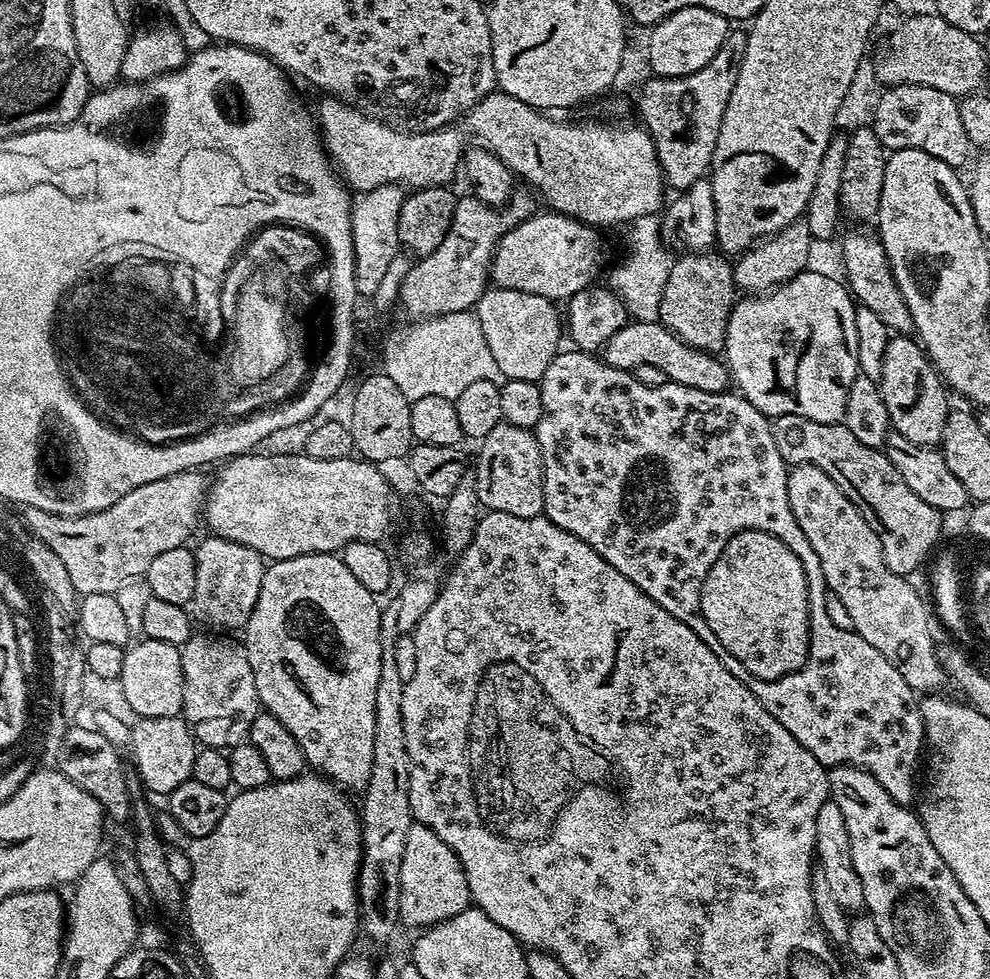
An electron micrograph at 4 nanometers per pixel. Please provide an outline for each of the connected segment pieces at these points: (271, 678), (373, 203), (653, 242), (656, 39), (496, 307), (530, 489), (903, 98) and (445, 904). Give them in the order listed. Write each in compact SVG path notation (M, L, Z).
M315 552L298 558L286 558L269 563L264 570L261 589L258 590L257 604L250 614L248 623L242 629L244 642L242 649L247 656L250 669L253 670L254 686L257 688L259 707L269 712L290 734L294 734L294 742L302 746L307 767L319 775L329 779L341 789L356 788L363 790L370 778L370 762L374 762L374 697L378 687L378 674L382 670L382 646L380 645L379 628L382 604L377 593L366 590L366 586L358 583L358 578L346 570L343 559L339 555L326 552Z
M386 184L359 193L352 206L352 233L354 234L354 282L361 297L375 297L390 262L401 255L402 249L398 238L398 214L406 192L403 187Z
M659 213L643 215L632 221L626 230L628 252L624 260L615 266L607 281L609 289L623 301L635 321L658 322L660 319L663 291L676 259L675 253L669 252L671 249L666 245L662 231L663 217Z
M690 6L686 10L678 10L670 14L662 22L651 25L648 36L648 64L655 75L660 78L673 76L689 76L714 58L728 36L730 22L722 18L722 14L714 14L714 10L706 10L698 6Z
M488 288L485 289L485 292L482 298L479 299L479 302L476 304L474 309L474 315L476 320L479 322L479 326L482 328L482 334L485 335L486 344L490 349L490 354L494 357L494 362L498 363L498 368L501 377L504 377L507 380L516 380L516 381L534 381L538 382L541 377L544 376L546 370L552 365L553 359L556 357L556 353L561 349L562 344L560 344L560 338L564 336L564 324L562 321L562 314L557 310L559 308L555 301L539 297L538 294L527 294L518 290L506 290L505 288Z
M500 423L479 441L480 457L474 460L474 471L477 480L477 492L481 509L502 514L514 514L514 518L534 518L544 510L544 463L542 450L538 446L535 431L522 426Z
M893 84L885 87L878 98L876 113L870 125L878 134L878 142L889 153L898 150L926 150L942 162L957 170L963 169L968 160L968 152L973 151L962 127L960 102L957 97L942 94L934 86L921 84Z
M413 822L406 834L406 850L402 850L400 875L400 919L406 925L423 930L462 914L472 904L470 886L458 862L458 854L426 826Z

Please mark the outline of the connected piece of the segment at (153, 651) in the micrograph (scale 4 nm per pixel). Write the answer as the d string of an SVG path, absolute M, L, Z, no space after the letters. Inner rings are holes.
M140 638L124 653L120 682L122 692L136 718L170 718L183 713L183 670L181 649L175 644Z

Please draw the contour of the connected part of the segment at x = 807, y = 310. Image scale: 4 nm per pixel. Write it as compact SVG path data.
M807 270L799 272L793 280L779 284L771 292L748 294L737 299L728 319L722 353L731 383L763 416L775 418L782 414L798 414L814 422L841 423L846 410L846 394L850 394L850 385L860 370L858 330L854 330L856 309L857 305L843 283Z

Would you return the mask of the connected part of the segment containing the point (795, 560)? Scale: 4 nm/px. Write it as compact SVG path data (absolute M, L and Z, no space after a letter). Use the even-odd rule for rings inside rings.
M742 531L727 543L723 548L718 561L711 567L710 573L706 576L706 582L703 583L702 594L700 595L700 609L703 617L706 618L710 630L717 635L722 646L729 650L742 666L751 672L753 679L764 681L776 681L786 677L791 673L799 672L801 667L808 660L809 654L809 590L806 582L804 563L798 558L788 544L782 542L778 537L766 534L765 531Z

